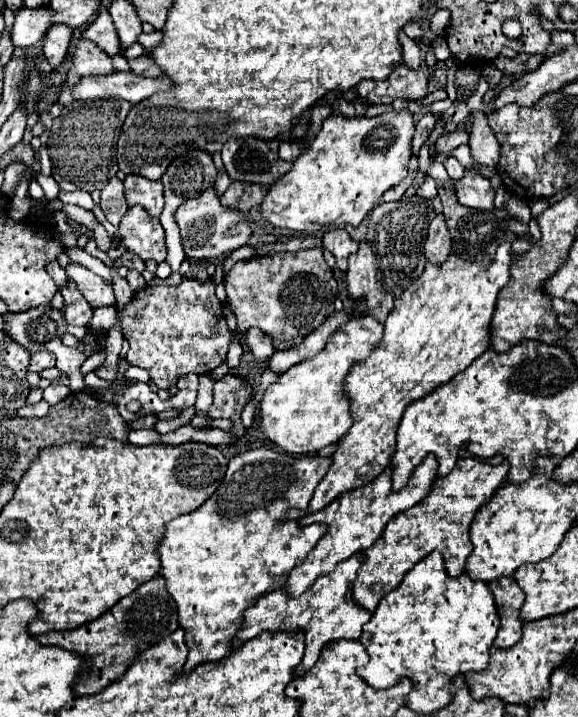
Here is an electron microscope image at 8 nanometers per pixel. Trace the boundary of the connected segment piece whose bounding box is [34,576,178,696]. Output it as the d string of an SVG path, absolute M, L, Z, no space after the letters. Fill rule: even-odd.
M156 576L148 584L136 588L130 596L122 598L114 608L110 608L110 612L102 614L98 620L92 620L82 628L48 632L34 638L46 646L58 646L70 652L74 650L78 652L78 656L86 656L86 660L90 660L90 672L86 672L86 676L82 676L82 680L74 684L74 692L78 692L78 696L86 696L86 694L98 694L110 682L118 680L140 652L160 642L162 636L172 634L176 628L178 628L178 614L174 600L166 592L164 578Z

